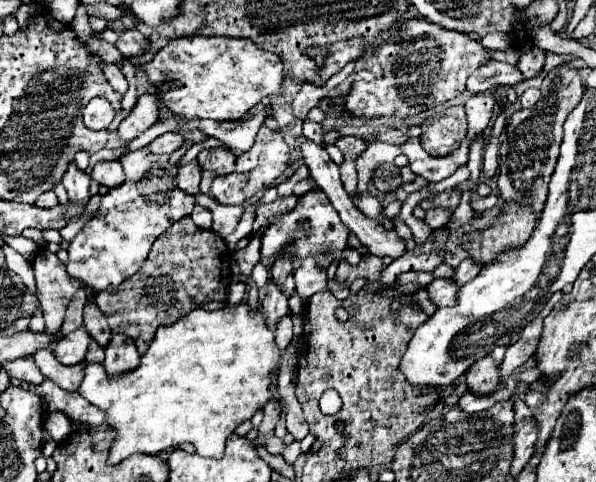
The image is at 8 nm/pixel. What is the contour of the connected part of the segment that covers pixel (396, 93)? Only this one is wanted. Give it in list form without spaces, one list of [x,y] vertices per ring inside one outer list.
[[[406,19],[398,31],[396,43],[378,43],[380,53],[364,59],[356,71],[346,109],[356,117],[406,117],[418,115],[434,105],[446,103],[466,89],[466,79],[480,65],[492,61],[478,41],[464,33],[448,31],[426,19]]]

